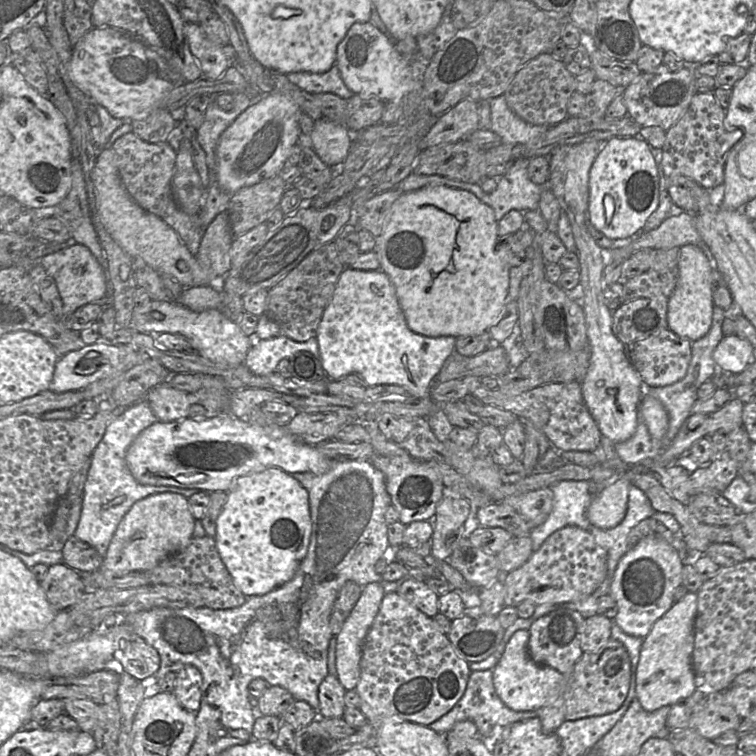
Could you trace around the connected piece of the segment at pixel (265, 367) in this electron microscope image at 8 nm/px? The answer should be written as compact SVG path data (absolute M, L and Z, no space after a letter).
M279 335L266 340L255 340L249 349L243 364L253 374L266 376L275 372L282 359L289 359L297 352L306 351L319 358L316 338L306 342L297 342L287 336Z

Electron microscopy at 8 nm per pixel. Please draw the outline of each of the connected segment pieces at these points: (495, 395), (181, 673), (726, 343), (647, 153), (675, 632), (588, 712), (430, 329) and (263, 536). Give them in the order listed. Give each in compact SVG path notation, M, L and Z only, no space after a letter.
M577 381L547 383L515 396L505 395L499 389L489 390L481 383L469 395L477 397L486 405L509 411L520 419L531 422L545 434L555 449L593 452L600 446L602 435L586 406L581 384Z
M186 665L176 673L173 694L180 705L192 712L197 713L200 708L202 696L202 674L193 665Z
M736 334L724 336L713 351L713 360L719 371L739 373L753 361L752 346Z
M614 137L597 155L589 177L589 219L592 226L610 239L627 238L641 230L659 204L660 173L649 144L641 137Z
M688 591L654 623L643 639L636 670L636 699L646 711L684 702L696 691L692 652L697 606L697 593Z
M610 638L598 650L583 653L571 673L564 677L565 720L575 721L617 711L628 695L630 680L630 657L626 647L620 641Z
M427 186L403 193L387 215L385 228L376 239L376 251L379 256L380 270L391 280L407 326L411 331L427 337L454 336L458 338L479 335L498 324L502 319L510 284L511 267L507 262L507 245L498 234L498 221L495 218L494 210L480 201L472 192L447 186Z
M270 467L237 479L216 522L216 545L234 583L246 597L265 595L288 583L305 558L312 533L308 491L285 471Z

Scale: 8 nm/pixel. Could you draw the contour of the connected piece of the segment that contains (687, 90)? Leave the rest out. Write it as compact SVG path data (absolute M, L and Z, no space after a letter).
M661 64L652 72L642 73L635 82L623 89L627 115L642 127L659 126L667 131L679 120L697 93L696 76L695 68L689 64L675 72Z

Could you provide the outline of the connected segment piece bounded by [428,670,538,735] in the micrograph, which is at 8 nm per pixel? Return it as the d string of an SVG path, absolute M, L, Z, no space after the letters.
M492 670L471 671L463 696L454 707L428 727L438 734L446 735L455 723L464 720L473 720L475 717L483 717L489 723L498 728L504 728L513 723L538 718L537 711L514 711L508 708L497 695L493 685Z

